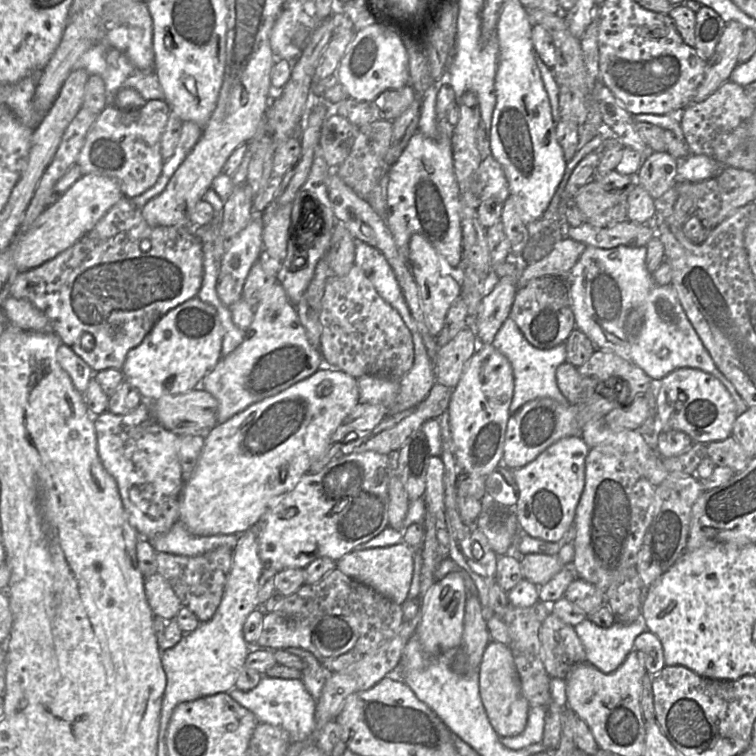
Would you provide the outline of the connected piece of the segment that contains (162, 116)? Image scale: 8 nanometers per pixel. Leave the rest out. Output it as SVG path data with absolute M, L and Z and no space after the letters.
M159 99L147 100L141 107L132 110L106 106L87 133L79 153L77 165L82 175L107 176L115 180L123 196L130 199L150 189L163 168L160 143L169 113L169 105Z

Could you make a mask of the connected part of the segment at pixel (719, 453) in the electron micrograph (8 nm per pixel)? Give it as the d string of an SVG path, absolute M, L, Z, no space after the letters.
M732 435L707 444L707 456L716 466L729 467L736 473L743 471L752 460Z

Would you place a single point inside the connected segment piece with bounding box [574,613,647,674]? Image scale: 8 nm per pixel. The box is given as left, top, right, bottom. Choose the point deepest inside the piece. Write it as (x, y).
(606, 648)

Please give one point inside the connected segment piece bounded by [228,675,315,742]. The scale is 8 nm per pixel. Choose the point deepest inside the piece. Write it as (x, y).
(281, 702)

